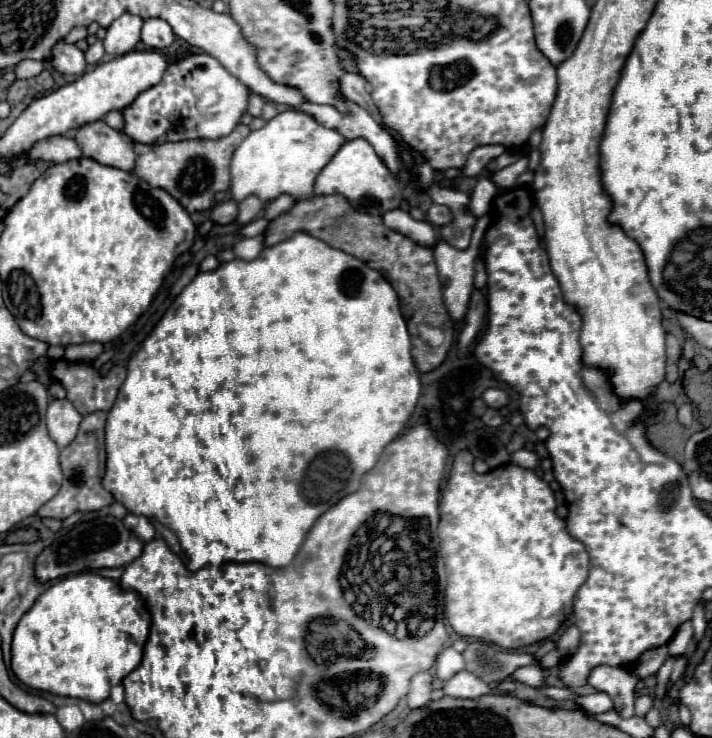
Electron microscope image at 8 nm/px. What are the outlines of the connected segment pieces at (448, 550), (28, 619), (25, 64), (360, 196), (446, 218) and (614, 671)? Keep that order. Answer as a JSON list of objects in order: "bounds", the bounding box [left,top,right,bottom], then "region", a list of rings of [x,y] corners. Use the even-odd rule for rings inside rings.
[{"bounds":[438,450,590,650],"region":[[[468,450],[458,452],[438,506],[440,552],[448,574],[444,592],[448,608],[444,612],[458,636],[492,642],[506,650],[518,650],[550,638],[562,626],[566,614],[558,608],[572,608],[576,590],[588,578],[590,558],[586,548],[568,534],[566,522],[556,516],[554,492],[534,470],[504,464],[486,474],[478,474],[472,464],[474,456]]]},{"bounds":[12,572,150,702],"region":[[[82,572],[82,574],[76,574],[76,576],[68,576],[68,578],[62,578],[60,582],[56,582],[54,586],[50,586],[38,600],[36,604],[22,616],[22,620],[18,622],[16,630],[14,630],[14,640],[12,640],[12,670],[14,674],[30,688],[36,688],[36,690],[46,690],[46,692],[52,692],[52,694],[58,694],[58,696],[70,696],[70,698],[80,698],[80,700],[88,700],[88,702],[102,702],[110,696],[110,688],[120,684],[124,680],[124,676],[128,676],[142,660],[142,650],[144,650],[144,642],[148,638],[148,630],[150,630],[150,612],[146,608],[146,602],[144,598],[134,592],[134,590],[124,590],[116,580],[110,580],[110,578],[104,578],[104,576],[98,576],[98,574],[90,574],[90,572]]]},{"bounds":[16,60,42,78],"region":[[[22,60],[16,68],[16,78],[34,78],[42,72],[42,62],[36,62],[36,60]]]},{"bounds":[314,138,402,216],"region":[[[364,138],[348,140],[342,144],[342,148],[334,154],[334,158],[320,170],[314,184],[314,194],[342,194],[350,200],[350,204],[356,210],[374,216],[382,216],[388,210],[398,208],[402,200],[402,188],[398,180],[390,174],[390,170],[374,152],[372,144]]]},{"bounds":[426,204,452,226],"region":[[[432,204],[426,216],[428,216],[428,222],[432,222],[434,226],[444,226],[444,224],[452,222],[452,212],[450,212],[450,208],[440,206],[440,204]]]},{"bounds":[588,666,638,718],"region":[[[598,666],[592,670],[588,684],[596,690],[606,692],[614,700],[614,708],[622,718],[634,716],[634,688],[638,678],[628,668]]]}]

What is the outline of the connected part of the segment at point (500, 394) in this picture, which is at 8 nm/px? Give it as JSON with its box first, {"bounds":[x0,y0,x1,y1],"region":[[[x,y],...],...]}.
{"bounds":[482,388,510,408],"region":[[[490,388],[490,390],[486,390],[482,398],[486,400],[486,404],[488,404],[490,408],[502,408],[502,406],[506,406],[506,404],[510,402],[510,396],[508,396],[504,390],[500,390],[500,388]]]}

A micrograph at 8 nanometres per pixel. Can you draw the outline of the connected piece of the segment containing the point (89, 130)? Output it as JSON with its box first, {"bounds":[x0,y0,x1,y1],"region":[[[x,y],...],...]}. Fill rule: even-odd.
{"bounds":[74,120,136,172],"region":[[[102,120],[80,126],[74,134],[74,140],[86,158],[126,172],[134,168],[136,156],[130,140],[122,132],[112,130]]]}

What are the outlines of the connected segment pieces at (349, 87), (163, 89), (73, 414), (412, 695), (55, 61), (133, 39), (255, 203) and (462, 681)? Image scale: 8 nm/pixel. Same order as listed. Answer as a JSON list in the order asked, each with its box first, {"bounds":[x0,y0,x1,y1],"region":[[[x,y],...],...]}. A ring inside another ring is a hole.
[{"bounds":[340,72,382,124],"region":[[[344,72],[344,76],[340,78],[340,90],[348,100],[354,100],[356,104],[360,104],[362,108],[366,108],[376,120],[378,124],[382,124],[378,108],[374,106],[370,94],[366,92],[366,80],[360,74],[352,74],[352,72]]]},{"bounds":[122,54,250,144],"region":[[[192,54],[184,60],[172,62],[162,80],[142,92],[130,106],[122,110],[124,114],[124,134],[136,142],[144,144],[162,144],[162,142],[176,142],[176,140],[192,140],[192,138],[222,138],[228,136],[234,126],[240,122],[242,114],[246,112],[250,90],[236,78],[232,76],[218,60],[214,60],[208,54]]]},{"bounds":[46,400,82,448],"region":[[[54,400],[46,412],[46,424],[50,438],[58,444],[58,448],[66,448],[78,432],[78,424],[82,422],[80,412],[68,400]]]},{"bounds":[406,672,432,708],"region":[[[420,672],[410,682],[410,692],[406,696],[408,706],[410,708],[426,706],[430,702],[430,692],[432,692],[432,674],[430,672]]]},{"bounds":[50,40,86,74],"region":[[[58,40],[50,54],[50,64],[60,74],[82,74],[86,68],[84,52],[76,48],[76,44],[66,44],[64,40]]]},{"bounds":[104,12,144,56],"region":[[[130,12],[122,14],[108,26],[108,34],[104,38],[104,48],[108,54],[122,56],[136,48],[140,42],[140,30],[144,20],[140,16],[134,16]]]},{"bounds":[238,196,262,224],"region":[[[248,196],[246,200],[240,202],[240,214],[238,214],[238,222],[240,224],[248,224],[252,222],[256,216],[260,216],[262,212],[262,202],[256,196]]]},{"bounds":[444,672,490,698],"region":[[[458,672],[456,676],[452,676],[448,682],[444,682],[444,694],[452,696],[452,698],[480,698],[484,694],[490,692],[490,686],[484,680],[478,680],[478,676],[474,676],[472,672]]]}]

